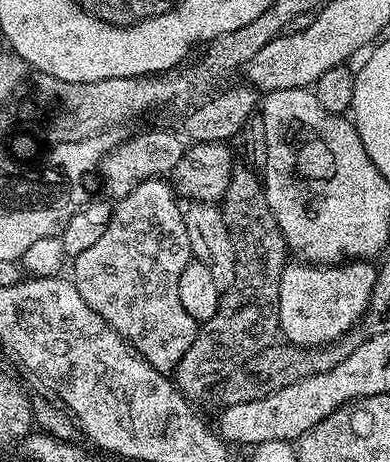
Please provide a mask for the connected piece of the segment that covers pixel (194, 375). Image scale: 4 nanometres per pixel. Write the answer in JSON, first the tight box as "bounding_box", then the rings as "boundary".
{"bounding_box":[173,169,289,398],"boundary":[[[232,169],[229,188],[225,188],[225,196],[221,203],[225,228],[229,228],[229,236],[235,249],[235,279],[229,289],[222,291],[219,307],[213,320],[202,323],[194,336],[189,351],[181,358],[181,363],[173,372],[173,378],[178,388],[189,398],[210,393],[225,379],[253,356],[260,354],[265,348],[274,345],[279,329],[279,293],[281,292],[281,272],[289,265],[287,241],[273,220],[273,212],[269,212],[269,200],[265,200],[263,179],[251,170]]]}

